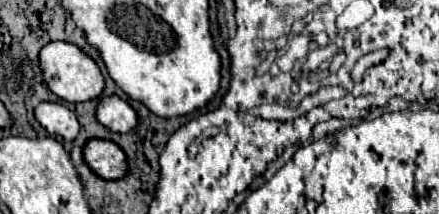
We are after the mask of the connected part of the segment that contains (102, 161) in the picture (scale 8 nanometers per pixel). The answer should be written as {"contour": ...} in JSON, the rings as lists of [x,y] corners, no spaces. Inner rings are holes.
{"contour":[[[88,140],[84,146],[84,160],[94,174],[106,180],[118,180],[128,172],[126,154],[112,140]]]}

